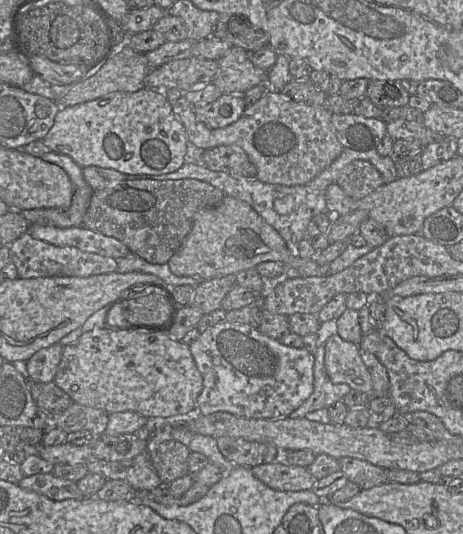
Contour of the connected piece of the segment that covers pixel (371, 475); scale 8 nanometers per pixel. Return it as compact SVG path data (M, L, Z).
M342 458L339 460L340 470L350 482L361 490L368 490L388 482L386 470L367 461L357 458Z

